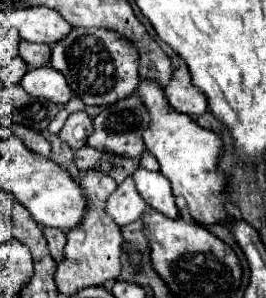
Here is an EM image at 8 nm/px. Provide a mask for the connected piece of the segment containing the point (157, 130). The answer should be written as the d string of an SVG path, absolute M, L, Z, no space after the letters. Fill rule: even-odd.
M140 80L134 94L144 102L144 108L150 114L150 124L142 134L144 146L158 160L160 172L170 180L176 206L180 210L186 210L200 224L214 224L226 220L228 212L224 208L224 178L216 176L216 162L222 146L220 136L212 130L200 128L188 114L172 110L164 96L164 90L156 80Z

